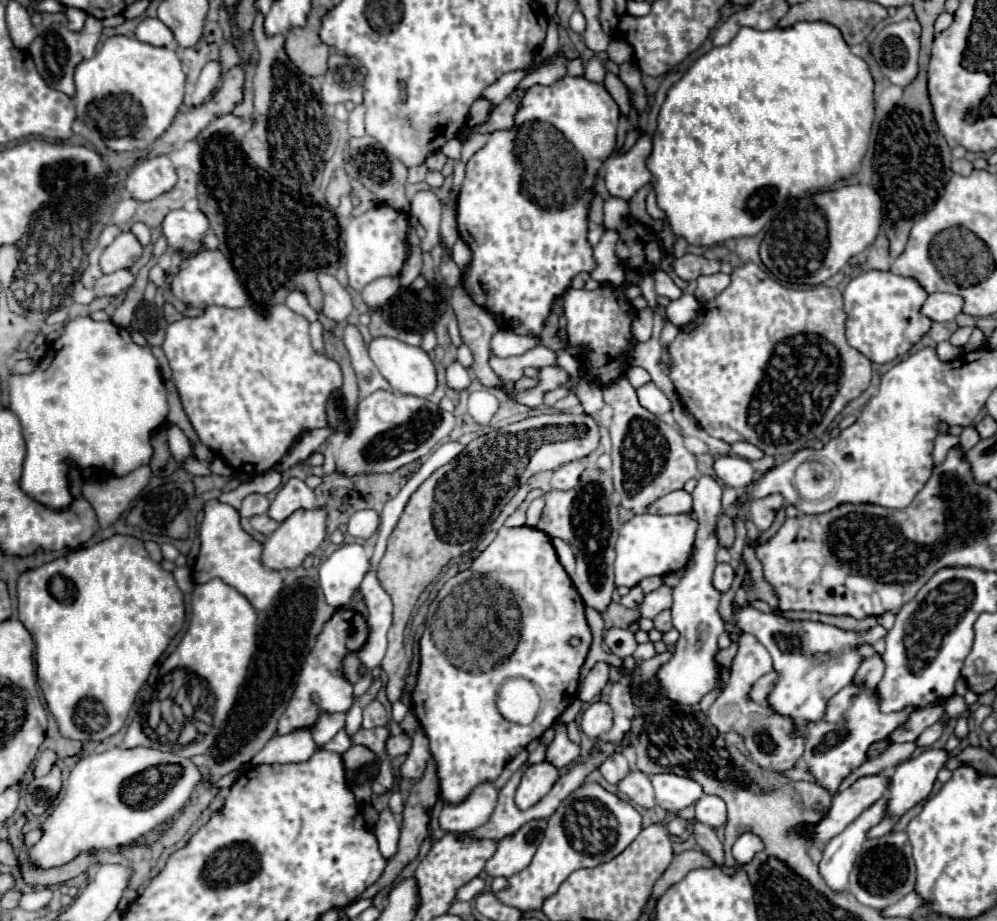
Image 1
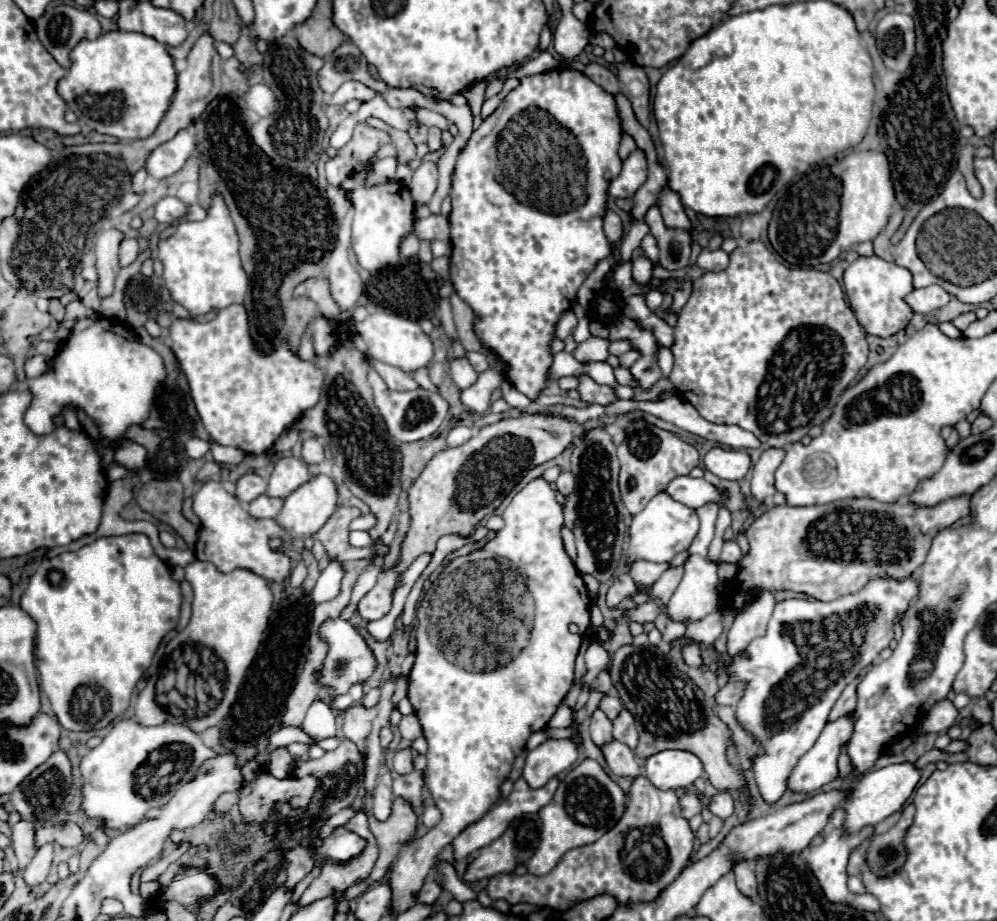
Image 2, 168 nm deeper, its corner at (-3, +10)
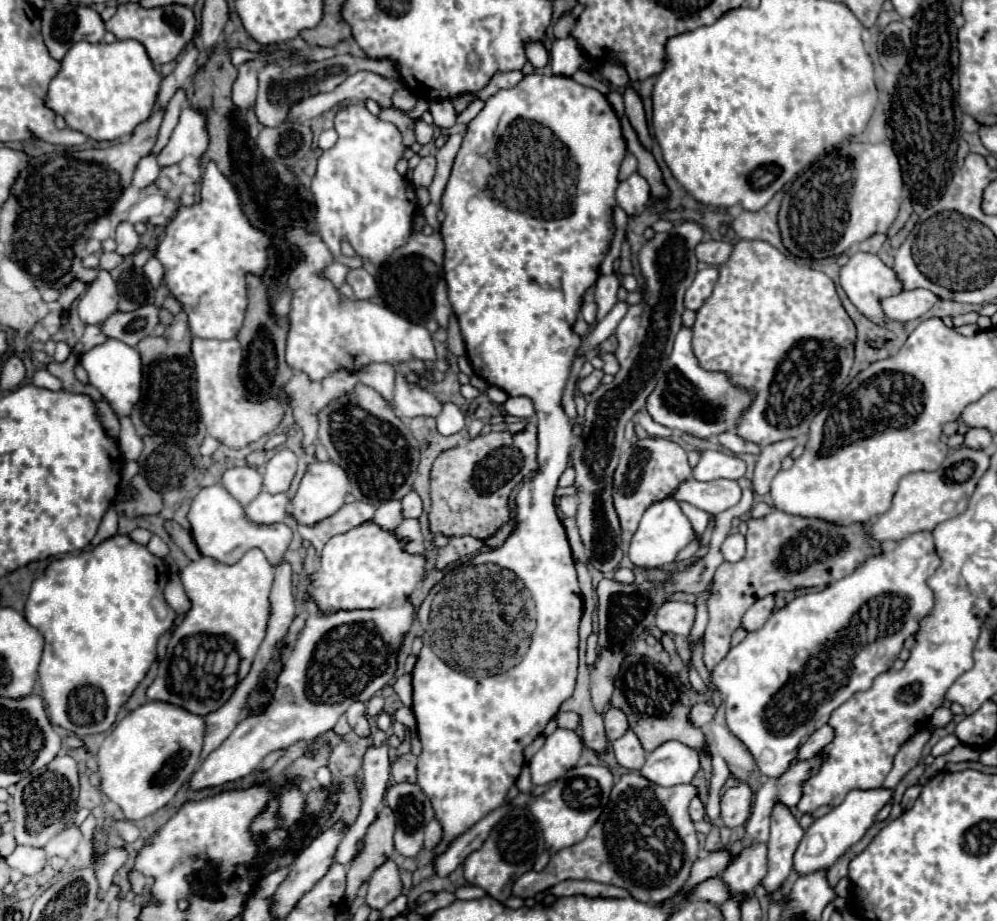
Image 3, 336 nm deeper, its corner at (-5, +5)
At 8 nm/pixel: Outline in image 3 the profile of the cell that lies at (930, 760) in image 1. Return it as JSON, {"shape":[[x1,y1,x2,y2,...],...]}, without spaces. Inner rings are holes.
{"shape":[[872,789,872,791,852,791,848,793,848,797,834,807,828,815,816,819,806,831,804,837,794,853,794,871,798,875,808,875,814,871,822,871,828,869,830,865,834,865,836,859,840,859,854,843,858,843,866,829,874,823,876,813,892,801,892,791,890,789]]}

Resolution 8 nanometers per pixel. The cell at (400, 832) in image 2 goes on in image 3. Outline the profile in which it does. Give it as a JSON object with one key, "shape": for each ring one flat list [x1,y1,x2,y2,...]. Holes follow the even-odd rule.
{"shape":[[382,807,382,811,378,811,376,821,368,827,366,835,364,835,364,849,360,849,360,853,354,855,354,859,350,861,350,881,346,881,346,893,344,893,344,901,350,905,360,889,360,885,372,875,372,871,382,865,394,851,394,835,396,829,396,817,392,813,392,809]]}

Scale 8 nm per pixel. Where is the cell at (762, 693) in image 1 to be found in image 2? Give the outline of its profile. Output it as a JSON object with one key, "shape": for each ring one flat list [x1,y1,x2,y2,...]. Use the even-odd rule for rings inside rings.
{"shape":[[728,682,716,696,716,702,718,704,724,704,724,706,734,706,738,700,742,698,742,684,738,682]]}

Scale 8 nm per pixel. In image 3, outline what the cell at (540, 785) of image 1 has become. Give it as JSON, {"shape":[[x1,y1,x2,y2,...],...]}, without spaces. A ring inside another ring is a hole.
{"shape":[[556,729,546,737,540,751,530,761,530,773,534,785,546,785,560,779,572,769,582,753,582,739,576,731]]}

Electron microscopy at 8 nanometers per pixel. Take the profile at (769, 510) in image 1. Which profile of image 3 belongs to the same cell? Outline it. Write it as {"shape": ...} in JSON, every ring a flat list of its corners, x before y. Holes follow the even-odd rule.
{"shape":[[796,439,788,441,776,441,772,445,762,447,762,453,758,457,758,465,754,469,754,491,756,493,768,493,772,477,780,471,780,461,790,455,790,451,796,447]]}

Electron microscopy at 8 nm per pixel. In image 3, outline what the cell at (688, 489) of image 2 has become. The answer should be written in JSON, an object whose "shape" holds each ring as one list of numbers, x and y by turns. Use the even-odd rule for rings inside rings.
{"shape":[[716,479,716,481,684,481,680,485,680,489,674,493,674,499,682,499,688,501,690,505,718,515,720,511,726,511,730,507,734,507,740,501,740,485,738,481,728,481,728,479]]}

